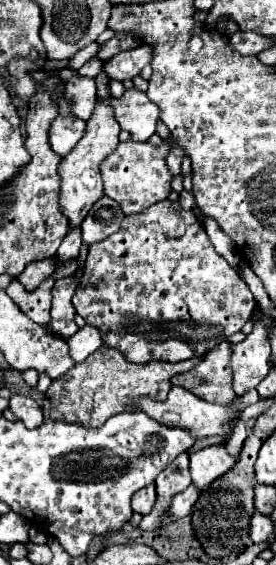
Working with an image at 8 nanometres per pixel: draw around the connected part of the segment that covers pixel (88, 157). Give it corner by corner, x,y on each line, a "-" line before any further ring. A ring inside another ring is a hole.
101,71
95,77
97,83
97,103
95,109
91,113
91,117
87,119
87,127
85,127
85,135
83,139
73,147
73,151
69,155
63,157
61,165
59,165
59,175
61,175
61,211
67,215
71,227
81,225
81,221
85,219
87,211
93,207
93,203
97,199
101,199
103,193
103,181
101,181
101,161
105,161
105,157
109,157
109,153
113,153
119,145
119,131
121,127
117,125
117,119
113,117
113,107
109,105
111,91
109,91
109,75
105,71

